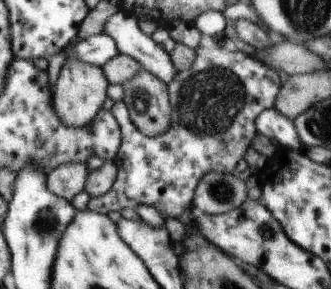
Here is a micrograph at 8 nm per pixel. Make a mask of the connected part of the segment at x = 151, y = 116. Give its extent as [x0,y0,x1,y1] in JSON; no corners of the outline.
[122,69,173,138]

